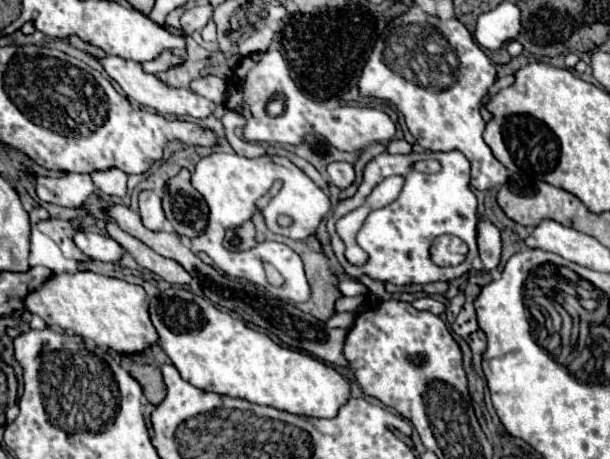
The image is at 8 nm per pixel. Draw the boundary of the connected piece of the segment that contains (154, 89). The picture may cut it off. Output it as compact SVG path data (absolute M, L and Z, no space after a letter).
M101 57L97 61L103 65L103 69L107 71L107 75L121 85L121 89L127 93L129 99L133 99L139 105L147 105L147 107L155 109L157 113L161 113L161 115L171 113L171 115L189 115L193 119L203 119L207 115L211 115L213 109L215 109L213 101L209 101L209 99L205 99L201 95L195 95L195 93L191 93L187 89L171 87L171 85L163 83L161 79L157 79L155 75L145 73L143 67L141 67L141 63L137 63L137 61L123 59L123 57Z

